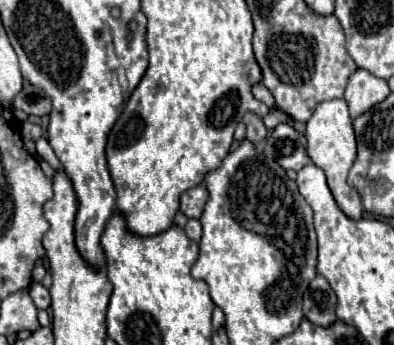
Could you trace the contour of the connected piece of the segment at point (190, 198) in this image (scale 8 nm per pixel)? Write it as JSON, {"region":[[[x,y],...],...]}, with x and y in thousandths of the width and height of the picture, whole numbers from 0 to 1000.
{"region":[[[505,533],[505,539],[490,539],[480,545],[475,557],[459,562],[459,614],[475,626],[475,632],[505,632],[510,614],[515,614],[515,597],[525,586],[525,557],[520,545]]]}

